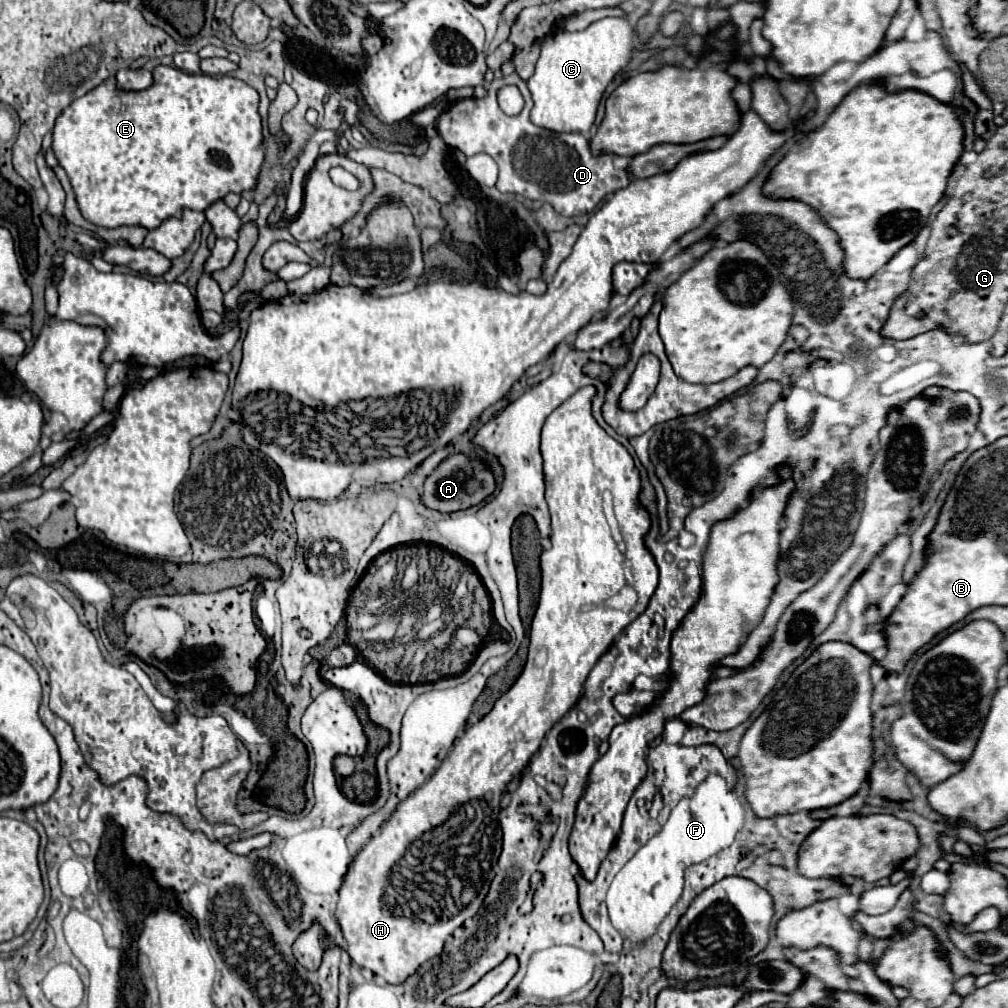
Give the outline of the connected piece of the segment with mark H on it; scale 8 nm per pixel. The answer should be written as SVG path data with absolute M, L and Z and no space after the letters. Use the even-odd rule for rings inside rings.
M583 387L583 389L579 389L571 399L567 399L561 407L557 407L557 409L547 417L547 421L545 421L545 425L543 425L543 433L541 433L541 453L543 453L543 467L545 467L545 477L547 477L547 503L549 503L551 529L553 529L553 533L551 533L551 549L549 549L549 551L543 551L543 555L541 555L541 575L543 575L543 581L541 581L541 597L539 597L537 613L535 613L533 623L531 623L529 657L527 657L527 665L525 665L521 677L513 683L513 687L511 687L507 693L503 693L503 695L495 701L495 705L493 705L493 709L491 709L489 715L485 715L479 723L475 723L473 727L467 729L467 733L459 739L459 745L455 745L455 747L451 749L451 753L441 761L441 765L435 769L435 773L433 773L421 787L417 787L409 797L405 797L403 801L399 801L399 805L395 807L395 811L381 823L379 833L373 835L373 837L357 851L357 855L355 855L355 859L353 859L353 865L351 865L351 871L347 873L345 883L343 883L343 887L339 889L339 901L337 901L337 911L335 911L335 915L337 915L337 921L339 921L339 925L341 925L343 937L345 937L345 941L347 941L347 953L349 953L349 957L353 959L353 963L357 963L359 967L365 967L365 969L373 971L373 973L375 973L377 977L381 977L385 983L393 983L393 985L395 985L395 983L403 983L409 975L413 975L413 973L419 969L421 963L425 963L427 959L433 959L435 955L441 953L441 949L443 949L447 937L453 933L453 929L461 927L467 919L471 919L471 917L477 913L479 905L483 903L483 899L485 899L485 895L487 895L487 889L489 889L489 885L491 885L491 881L493 881L493 875L495 875L493 867L497 865L497 857L499 857L499 853L501 853L501 841L503 841L503 839L501 839L501 829L499 829L499 811L501 811L499 801L501 801L501 797L505 795L507 785L511 783L511 779L513 779L515 775L521 775L521 773L527 769L529 761L531 761L531 759L535 757L535 753L539 751L545 733L547 733L547 731L549 731L549 729L551 729L551 727L553 727L553 725L555 725L555 723L557 723L557 721L559 721L575 703L577 703L577 699L579 699L579 695L581 695L581 687L583 687L587 675L591 673L591 669L595 667L595 663L599 661L599 657L611 647L613 639L615 639L615 637L617 637L617 635L619 635L619 633L621 633L621 631L623 631L639 613L643 613L643 611L647 609L649 599L651 599L651 595L655 593L659 571L657 571L657 565L655 565L651 553L649 553L647 547L643 545L643 537L645 537L645 533L649 531L651 521L649 521L649 513L637 503L637 495L639 495L639 473L637 473L635 463L633 463L633 457L627 453L627 449L625 449L621 443L617 443L613 437L609 437L609 435L597 425L597 421L593 419L593 415L591 415L591 397L593 397L593 395L595 395L595 387ZM607 493L611 495L613 513L615 513L615 519L617 519L617 525L619 525L619 531L621 531L621 539L623 539L623 543L625 543L625 553L621 553L621 551L617 549L617 543L615 543L613 533L611 533L609 523L607 523L607 515L605 515L605 495L607 495ZM625 583L629 583L629 585L637 591L637 605L635 605L635 609L629 611L629 613L621 613L621 611L617 611L617 609L611 609L611 607L607 607L607 603L605 603L607 599L611 599L613 595L617 595L617 593L623 589ZM459 811L465 811L465 813L469 813L469 815L473 815L473 817L471 817L471 821L469 821L469 839L467 839L467 837L461 837L461 843L463 843L463 845L459 845L459 855L455 855L455 857L451 859L451 865L449 865L453 871L449 871L447 883L441 887L441 889L445 891L445 899L439 899L439 891L433 887L433 883L425 881L425 877L421 877L421 879L423 879L421 885L407 885L407 887L403 887L401 881L397 881L397 879L393 877L393 867L399 865L399 861L407 855L409 847L411 847L425 831L433 831L435 827L441 827L453 813L459 813ZM457 869L469 869L469 873L465 873L467 881L461 879L461 875L459 875Z

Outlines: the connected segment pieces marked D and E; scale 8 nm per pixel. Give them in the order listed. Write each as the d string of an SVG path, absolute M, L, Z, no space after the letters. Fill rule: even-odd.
M511 73L507 77L493 79L487 85L487 95L481 99L469 97L451 101L437 117L435 127L449 147L459 149L467 157L477 153L491 155L499 165L497 189L501 193L517 193L527 199L551 203L553 209L565 217L587 215L611 191L619 191L629 185L629 171L617 169L613 165L611 153L591 155L589 139L583 133L555 133L535 127L529 121L531 107L533 101L527 85L517 73ZM503 85L517 85L521 95L525 97L525 107L515 117L509 117L499 109L497 91ZM609 175L615 177L615 183L605 183Z
M159 65L159 67L153 69L153 85L143 89L143 91L121 91L121 89L117 89L115 75L111 75L107 81L103 81L99 87L95 87L87 95L75 99L55 119L51 149L57 157L57 163L65 169L65 173L71 181L71 187L73 187L73 193L75 193L81 215L89 223L99 225L99 227L107 227L107 229L115 229L115 227L121 227L121 225L139 225L139 227L145 227L145 229L151 231L151 229L157 229L165 219L179 217L183 213L183 209L205 211L211 203L223 199L229 191L241 193L245 189L255 187L257 177L259 177L259 167L261 167L263 157L265 157L263 139L261 139L261 117L259 117L257 107L259 107L257 91L251 89L247 83L243 83L239 79L233 79L229 75L219 75L219 77L189 75L189 73L183 73L179 69Z

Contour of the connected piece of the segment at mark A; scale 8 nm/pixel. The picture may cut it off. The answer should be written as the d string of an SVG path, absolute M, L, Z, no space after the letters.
M451 455L445 461L441 461L437 465L437 469L425 479L423 485L423 505L429 509L437 509L443 513L451 513L451 511L459 511L459 509L467 509L471 505L479 505L483 503L495 489L495 479L491 475L491 471L485 467L485 463L479 463L479 469L473 471L469 467L469 457L465 455Z

